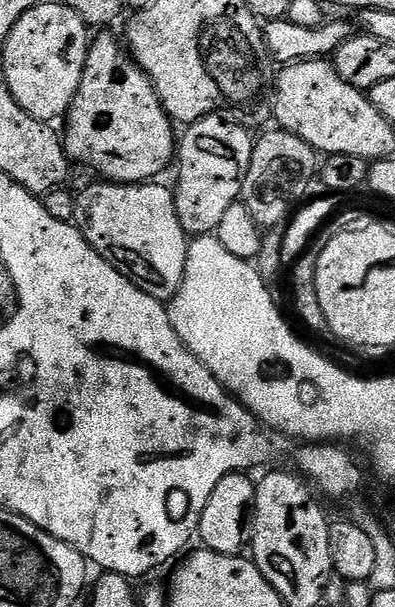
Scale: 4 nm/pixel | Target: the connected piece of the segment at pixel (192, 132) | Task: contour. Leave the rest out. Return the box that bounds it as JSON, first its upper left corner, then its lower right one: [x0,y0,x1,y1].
[173,113,255,236]

